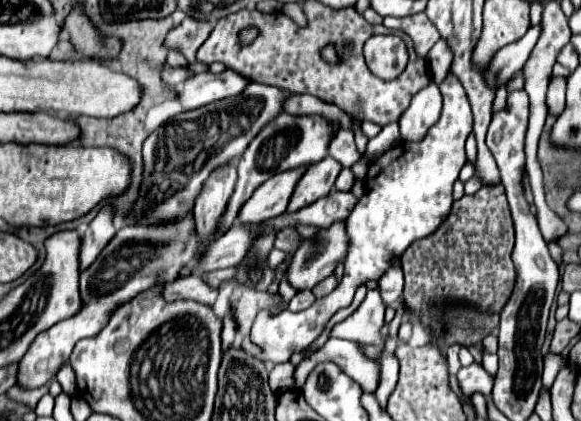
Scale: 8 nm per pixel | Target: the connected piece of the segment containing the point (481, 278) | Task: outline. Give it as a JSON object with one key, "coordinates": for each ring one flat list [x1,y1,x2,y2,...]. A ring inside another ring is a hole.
{"coordinates":[[501,184,483,186,473,196,465,194,461,200,453,204,449,218,433,236,413,242,413,246,405,250,405,256,401,256,401,268,405,272,405,290,403,290,405,304,421,316,421,322,433,330,435,338,443,336,441,322,437,320,439,310,435,306,453,300,463,300,477,306,483,312,499,312,507,304,515,284,515,268,511,262,513,244,515,244,513,220,503,186]]}

